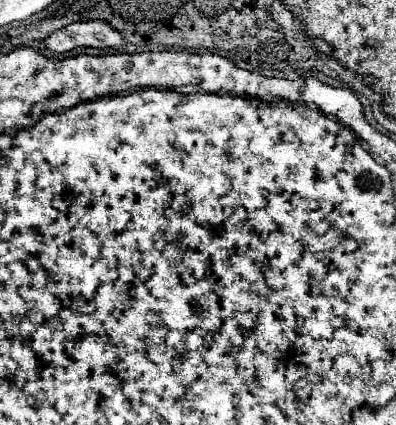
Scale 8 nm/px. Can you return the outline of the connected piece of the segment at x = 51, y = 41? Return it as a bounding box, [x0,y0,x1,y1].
[45,20,127,52]

